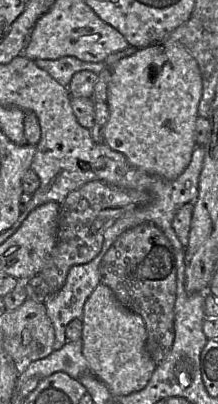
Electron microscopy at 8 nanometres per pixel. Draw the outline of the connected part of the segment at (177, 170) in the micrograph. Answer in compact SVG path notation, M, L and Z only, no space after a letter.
M165 39L137 49L134 54L122 58L109 69L109 118L104 130L104 142L112 150L122 153L133 166L167 180L176 179L189 165L196 147L194 131L202 96L202 79L196 60L180 43Z

